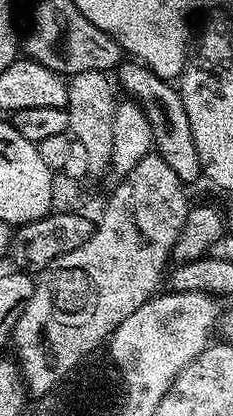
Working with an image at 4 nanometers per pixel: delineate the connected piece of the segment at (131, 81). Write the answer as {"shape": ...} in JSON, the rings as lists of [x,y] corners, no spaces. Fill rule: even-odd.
{"shape":[[[123,62],[116,69],[116,84],[126,91],[125,95],[141,108],[148,118],[148,126],[154,139],[153,151],[182,179],[183,185],[190,186],[194,179],[202,176],[202,163],[196,154],[196,142],[192,142],[192,126],[188,126],[188,112],[184,110],[182,95],[169,80],[161,80],[137,62]]]}

